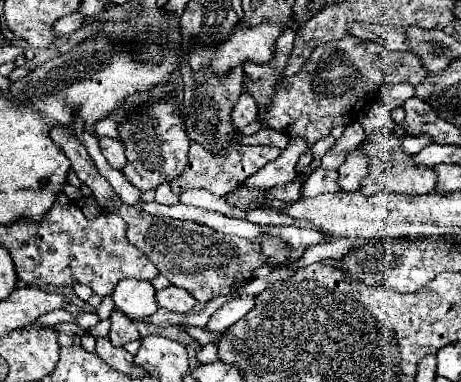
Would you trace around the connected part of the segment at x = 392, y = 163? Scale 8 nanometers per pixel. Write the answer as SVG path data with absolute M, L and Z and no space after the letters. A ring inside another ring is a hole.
M396 127L392 133L380 133L368 137L366 143L360 143L356 151L360 151L364 157L368 157L368 175L360 185L360 191L370 195L378 193L382 189L398 191L398 193L426 193L436 187L436 173L434 165L414 165L410 155L402 149L402 139L406 137L404 127Z

